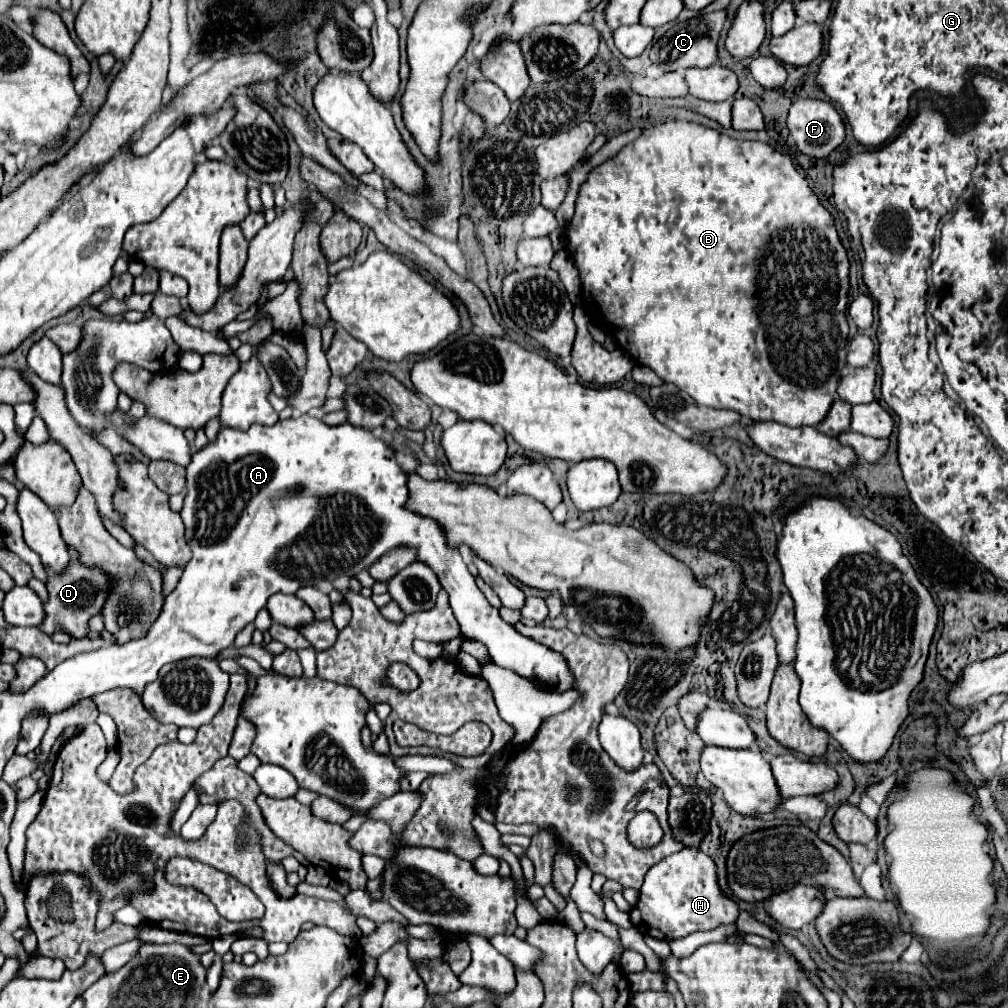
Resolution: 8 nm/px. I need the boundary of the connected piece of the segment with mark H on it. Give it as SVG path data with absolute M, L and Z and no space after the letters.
M684 848L660 864L654 864L640 888L638 904L630 910L630 920L638 932L656 932L660 940L676 940L688 932L714 930L720 924L734 924L738 906L718 888L712 858L696 848Z

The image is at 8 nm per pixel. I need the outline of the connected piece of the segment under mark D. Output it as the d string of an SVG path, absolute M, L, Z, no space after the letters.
M68 546L68 554L70 554L70 564L66 566L66 570L62 572L54 572L52 568L44 566L48 582L48 600L44 602L44 612L46 618L40 624L40 630L48 636L52 636L54 632L66 632L70 638L84 638L88 636L90 628L88 628L88 620L96 614L102 614L102 608L106 604L108 592L112 588L112 580L106 572L102 572L100 568L90 568L84 566L80 562L80 554L76 548Z

